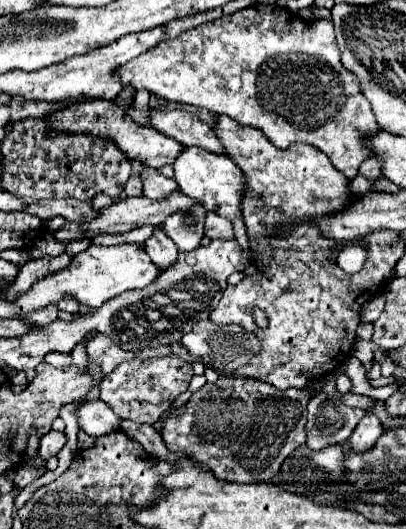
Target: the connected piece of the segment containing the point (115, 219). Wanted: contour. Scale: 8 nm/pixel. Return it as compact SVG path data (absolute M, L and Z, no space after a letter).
M175 190L175 194L169 194L167 198L163 198L163 202L155 202L151 198L145 198L145 196L139 196L139 198L123 198L119 200L117 204L111 204L111 206L105 206L103 212L99 214L97 220L89 222L89 224L75 224L75 222L67 222L61 230L55 232L55 238L57 240L63 240L63 242L69 242L71 238L81 238L85 236L83 232L91 232L91 234L97 234L97 232L109 232L109 234L117 234L117 232L129 232L133 228L139 228L143 224L159 224L163 222L169 214L173 214L175 210L187 210L187 206L193 206L193 204L201 204L201 202L195 202L193 198L187 198L181 190Z

